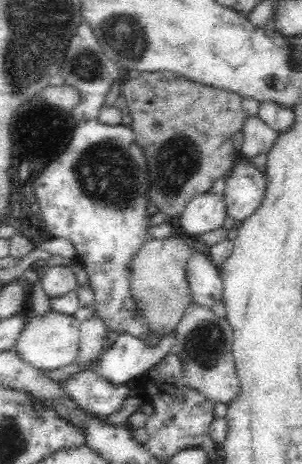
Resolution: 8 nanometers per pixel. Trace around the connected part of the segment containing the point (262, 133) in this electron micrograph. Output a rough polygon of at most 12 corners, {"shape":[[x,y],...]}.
{"shape":[[246,115],[239,151],[249,159],[267,153],[276,131]]}

